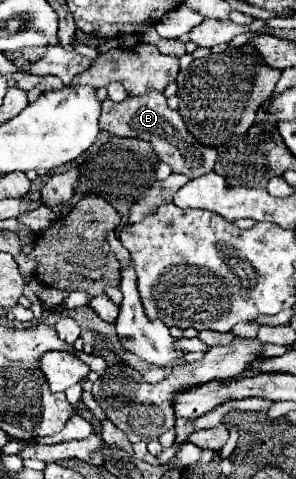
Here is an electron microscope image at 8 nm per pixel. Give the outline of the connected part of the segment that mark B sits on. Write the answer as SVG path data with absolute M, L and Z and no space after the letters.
M151 91L141 97L127 97L121 103L113 103L113 101L105 99L99 127L117 137L137 137L137 139L149 141L153 145L153 151L159 161L167 163L173 173L187 175L189 179L211 173L213 165L217 161L217 151L213 147L209 149L209 147L197 143L191 137L181 115L167 107L167 99L159 91Z

